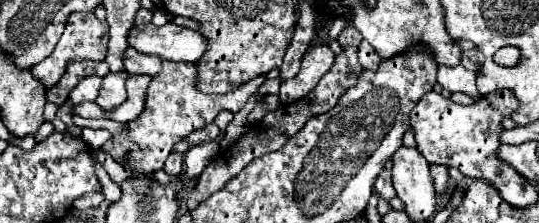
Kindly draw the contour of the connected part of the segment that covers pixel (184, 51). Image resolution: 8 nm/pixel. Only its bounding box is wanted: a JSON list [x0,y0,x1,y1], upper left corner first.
[129,23,207,61]

